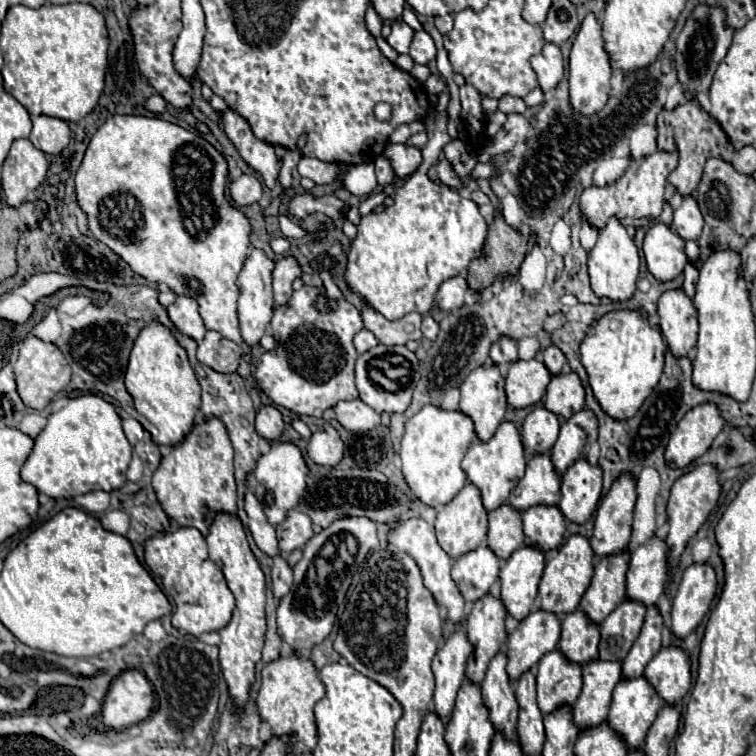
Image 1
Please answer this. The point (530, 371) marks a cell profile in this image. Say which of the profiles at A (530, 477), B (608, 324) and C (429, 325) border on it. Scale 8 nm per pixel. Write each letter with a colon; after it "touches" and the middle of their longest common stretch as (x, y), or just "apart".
A: apart
B: apart
C: apart

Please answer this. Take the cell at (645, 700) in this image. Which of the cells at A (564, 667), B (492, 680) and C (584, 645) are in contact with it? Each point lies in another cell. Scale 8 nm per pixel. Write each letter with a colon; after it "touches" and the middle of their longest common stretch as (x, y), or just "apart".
A: apart
B: apart
C: apart

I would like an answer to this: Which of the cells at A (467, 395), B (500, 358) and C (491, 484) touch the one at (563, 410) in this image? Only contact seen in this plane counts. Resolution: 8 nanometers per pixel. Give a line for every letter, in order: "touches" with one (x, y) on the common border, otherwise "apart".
A: apart
B: apart
C: apart

